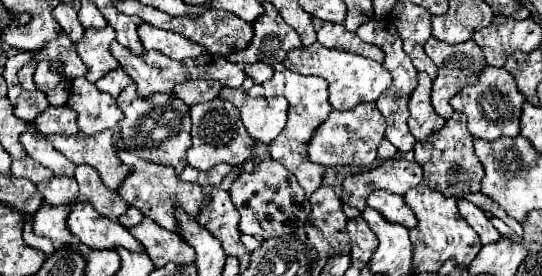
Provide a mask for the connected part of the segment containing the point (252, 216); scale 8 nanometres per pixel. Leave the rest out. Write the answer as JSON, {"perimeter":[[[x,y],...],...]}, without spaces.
{"perimeter":[[[264,160],[252,172],[240,172],[230,188],[232,202],[240,212],[240,232],[266,240],[272,236],[284,236],[304,226],[310,214],[310,202],[302,194],[294,174],[290,174],[280,162]]]}

